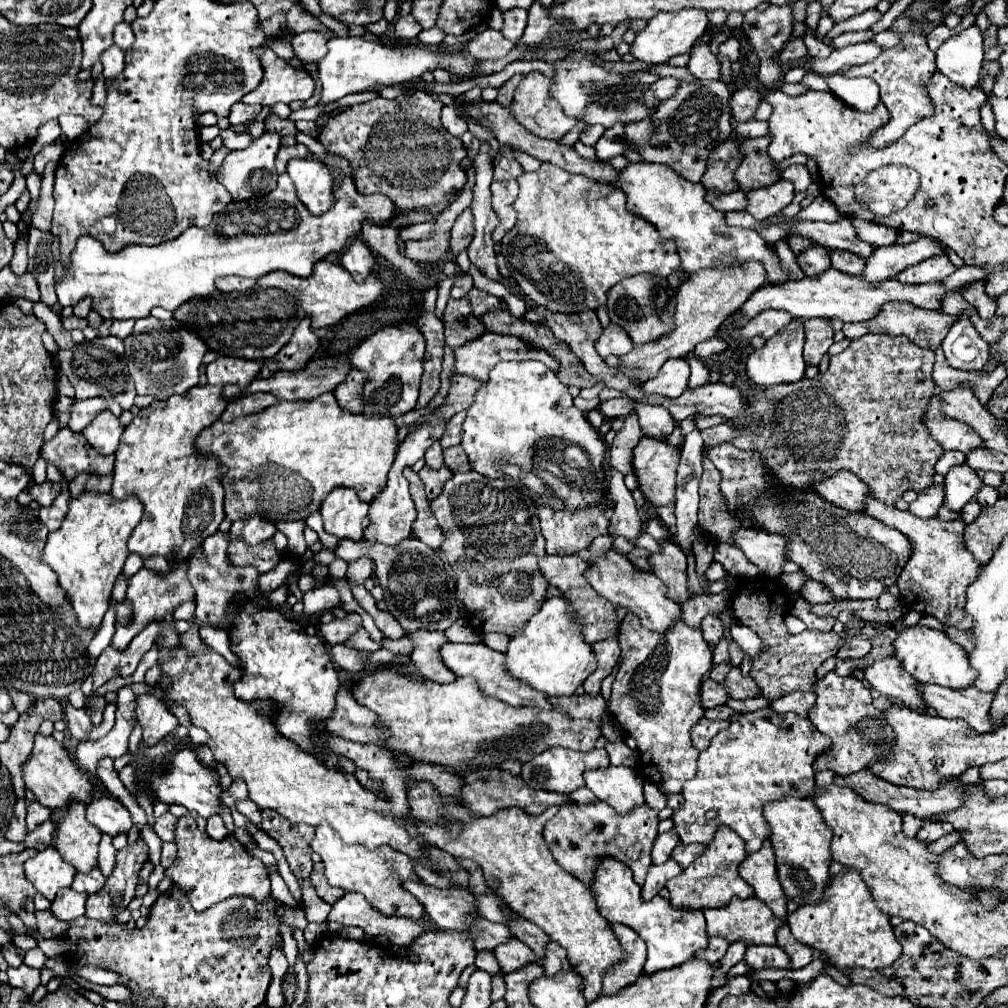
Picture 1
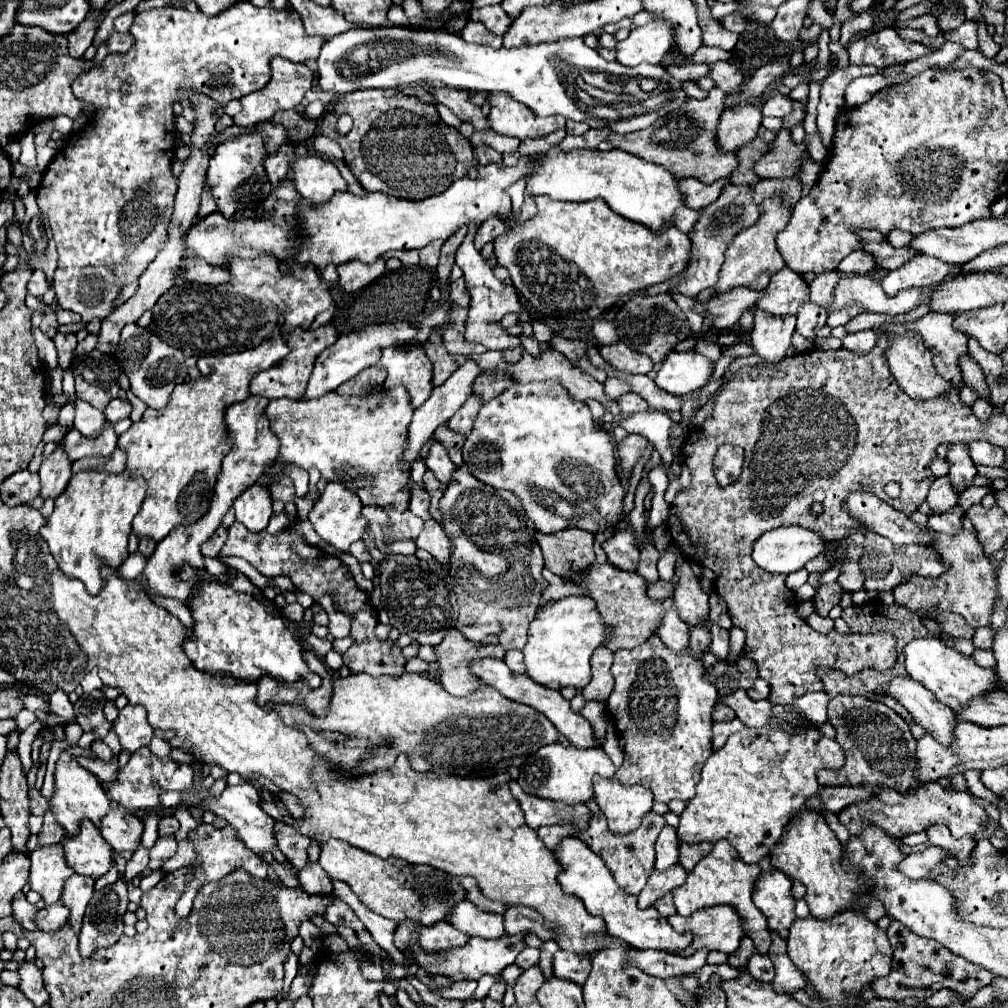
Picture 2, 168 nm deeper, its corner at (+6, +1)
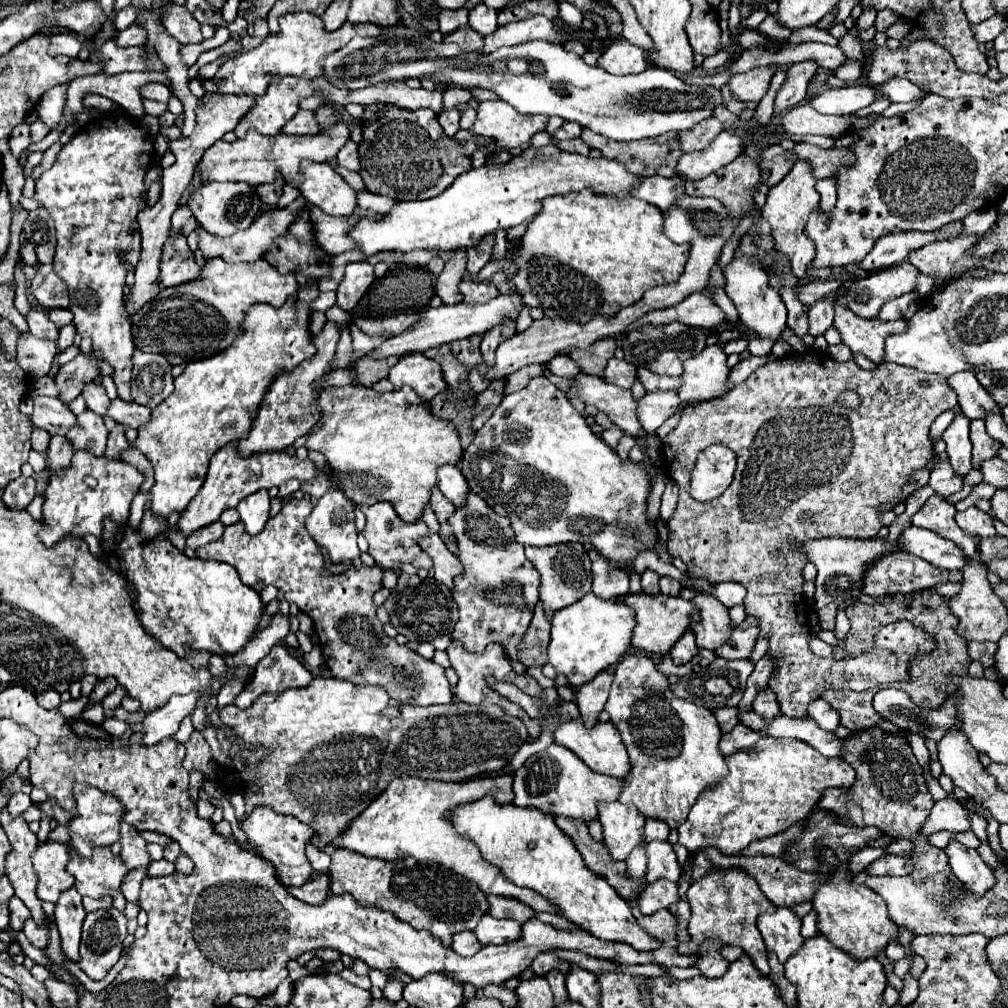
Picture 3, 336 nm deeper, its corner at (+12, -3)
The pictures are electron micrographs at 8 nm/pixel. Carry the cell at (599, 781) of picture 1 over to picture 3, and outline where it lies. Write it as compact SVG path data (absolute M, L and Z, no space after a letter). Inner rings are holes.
M609 802L599 806L605 846L613 860L627 860L631 850L643 842L645 816L635 806Z

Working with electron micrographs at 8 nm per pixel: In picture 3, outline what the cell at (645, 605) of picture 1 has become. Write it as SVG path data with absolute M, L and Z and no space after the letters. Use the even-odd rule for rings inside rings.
M689 630L689 634L681 636L681 642L677 642L677 646L673 646L671 650L671 658L677 666L687 664L695 658L697 654L697 644L695 644L695 634Z

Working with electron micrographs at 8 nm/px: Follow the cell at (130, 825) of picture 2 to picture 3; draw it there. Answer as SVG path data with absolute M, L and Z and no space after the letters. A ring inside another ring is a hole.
M127 822L121 824L121 846L123 846L121 858L125 858L125 864L129 866L129 870L147 868L151 864L149 852L147 852L147 842Z

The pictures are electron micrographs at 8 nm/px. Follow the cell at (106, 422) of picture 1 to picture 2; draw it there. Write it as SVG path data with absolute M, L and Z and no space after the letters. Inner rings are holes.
M77 400L75 402L75 428L85 436L85 438L97 438L105 426L105 414L91 406L89 402Z

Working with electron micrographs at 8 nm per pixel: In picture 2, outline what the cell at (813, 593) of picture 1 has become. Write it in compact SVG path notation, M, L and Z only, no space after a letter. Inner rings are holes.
M837 582L827 584L827 586L825 586L825 584L819 586L819 588L817 588L817 594L815 594L813 600L811 600L813 606L815 606L815 612L821 614L821 616L827 616L829 610L839 604L841 594L843 594L843 588L841 588Z

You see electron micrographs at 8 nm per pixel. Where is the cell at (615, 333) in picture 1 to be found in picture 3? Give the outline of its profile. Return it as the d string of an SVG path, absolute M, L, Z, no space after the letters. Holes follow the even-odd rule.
M611 358L605 368L603 380L609 384L615 384L615 386L621 386L621 388L631 388L633 382L637 380L637 366L629 364L625 360Z

